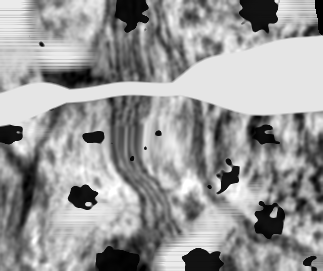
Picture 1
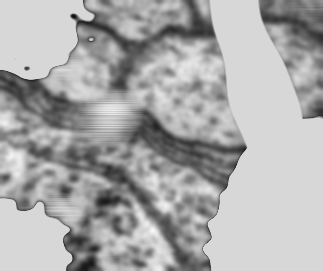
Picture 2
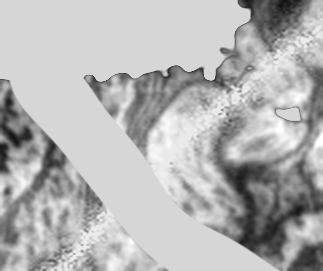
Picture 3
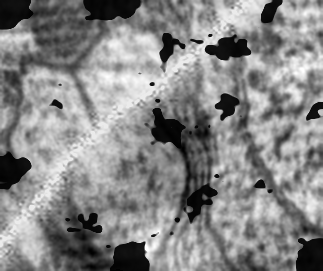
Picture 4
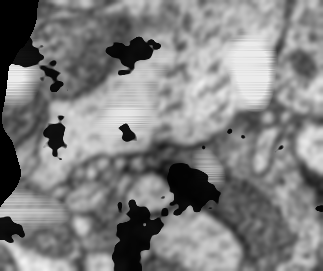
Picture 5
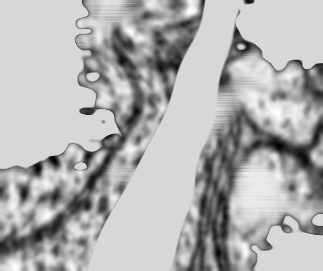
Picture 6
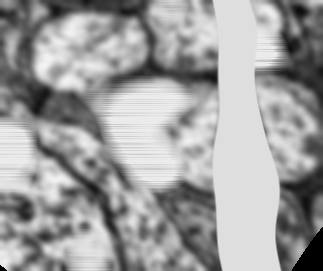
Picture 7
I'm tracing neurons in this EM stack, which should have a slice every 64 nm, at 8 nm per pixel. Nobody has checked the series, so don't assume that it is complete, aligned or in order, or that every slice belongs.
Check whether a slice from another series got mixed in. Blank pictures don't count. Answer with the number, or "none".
5

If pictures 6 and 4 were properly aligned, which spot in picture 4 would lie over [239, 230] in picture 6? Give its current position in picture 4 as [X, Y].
[169, 200]

